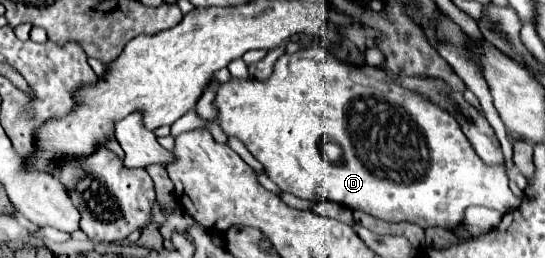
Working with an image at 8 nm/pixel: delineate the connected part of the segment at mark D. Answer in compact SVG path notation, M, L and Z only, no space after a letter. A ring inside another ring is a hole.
M313 46L309 50L299 50L295 54L283 54L273 68L273 74L263 80L231 80L223 86L217 88L215 92L215 102L217 106L217 122L219 128L227 134L227 136L235 136L239 138L245 148L255 156L255 160L259 160L267 172L267 176L283 190L289 192L297 198L303 200L311 200L311 202L321 202L321 200L331 200L337 204L343 204L351 210L361 210L373 218L385 220L385 222L413 222L417 226L421 226L423 230L427 228L445 228L445 230L453 230L465 216L465 210L469 206L485 206L485 208L493 208L499 210L501 214L507 214L511 210L517 208L519 200L515 198L515 194L509 190L509 180L507 180L507 172L505 166L487 166L485 162L481 162L481 158L475 154L475 150L471 148L471 144L467 144L467 138L463 136L463 132L459 132L455 120L451 120L451 116L447 112L443 112L441 108L435 108L435 104L427 104L427 100L423 100L423 96L415 96L415 92L407 92L405 88L399 88L397 84L393 86L385 76L381 68L373 68L373 66L361 66L361 68L353 68L341 60L337 60L335 56L331 56L327 52L327 48L323 46ZM327 140L333 140L335 144L339 144L343 148L343 162L331 166L327 162L327 158L323 156L323 144Z

